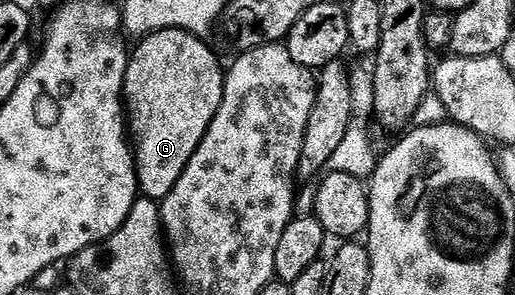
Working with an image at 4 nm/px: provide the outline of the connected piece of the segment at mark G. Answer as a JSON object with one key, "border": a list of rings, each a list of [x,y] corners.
{"border":[[[159,29],[156,33],[149,33],[139,42],[137,49],[131,50],[128,59],[128,70],[126,71],[126,79],[124,80],[124,103],[126,106],[126,121],[130,126],[130,137],[134,142],[134,156],[136,158],[136,178],[140,184],[140,193],[145,197],[149,197],[151,201],[157,203],[164,200],[166,195],[170,195],[170,191],[174,187],[174,183],[178,183],[178,179],[182,175],[182,171],[188,168],[190,159],[194,155],[194,151],[202,143],[202,139],[206,135],[206,131],[210,127],[210,123],[214,119],[214,115],[218,111],[218,107],[222,103],[222,95],[224,94],[225,70],[220,70],[220,61],[212,54],[212,49],[207,45],[207,40],[201,39],[197,34],[188,33],[185,29]]]}

